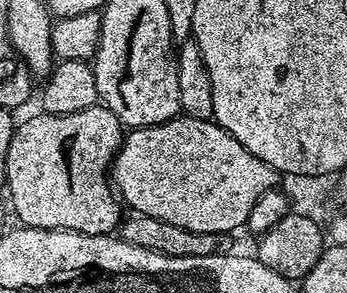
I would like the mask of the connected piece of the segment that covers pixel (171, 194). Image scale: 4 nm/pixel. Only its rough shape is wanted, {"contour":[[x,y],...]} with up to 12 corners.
{"contour":[[213,120],[132,129],[134,213],[233,234],[279,173]]}

